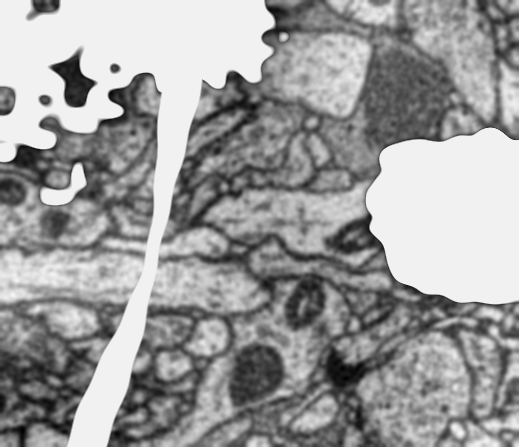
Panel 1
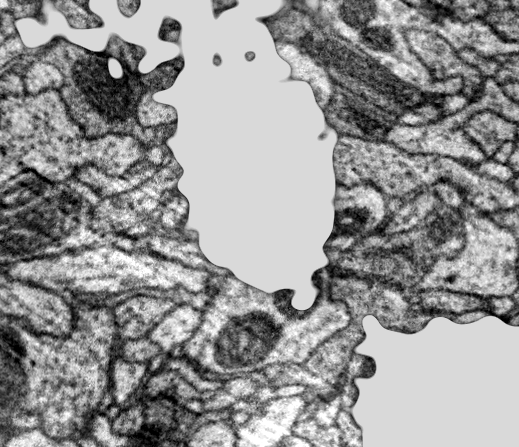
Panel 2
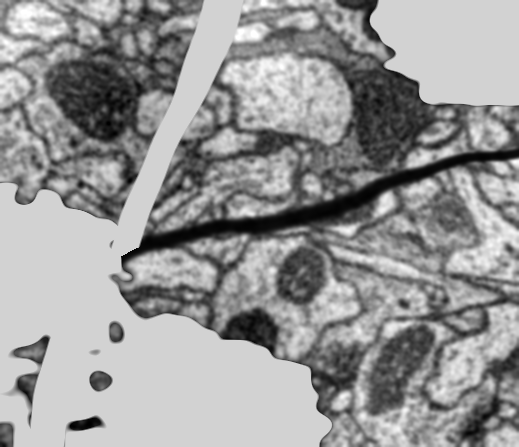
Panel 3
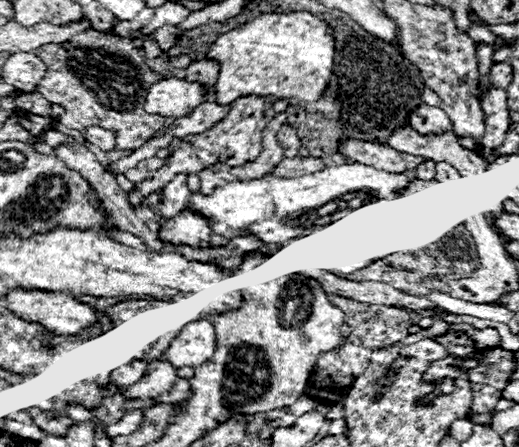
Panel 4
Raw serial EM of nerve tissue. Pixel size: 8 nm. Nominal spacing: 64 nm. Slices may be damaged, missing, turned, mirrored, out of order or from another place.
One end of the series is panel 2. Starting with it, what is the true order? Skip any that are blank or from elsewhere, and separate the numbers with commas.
2, 3, 4, 1

